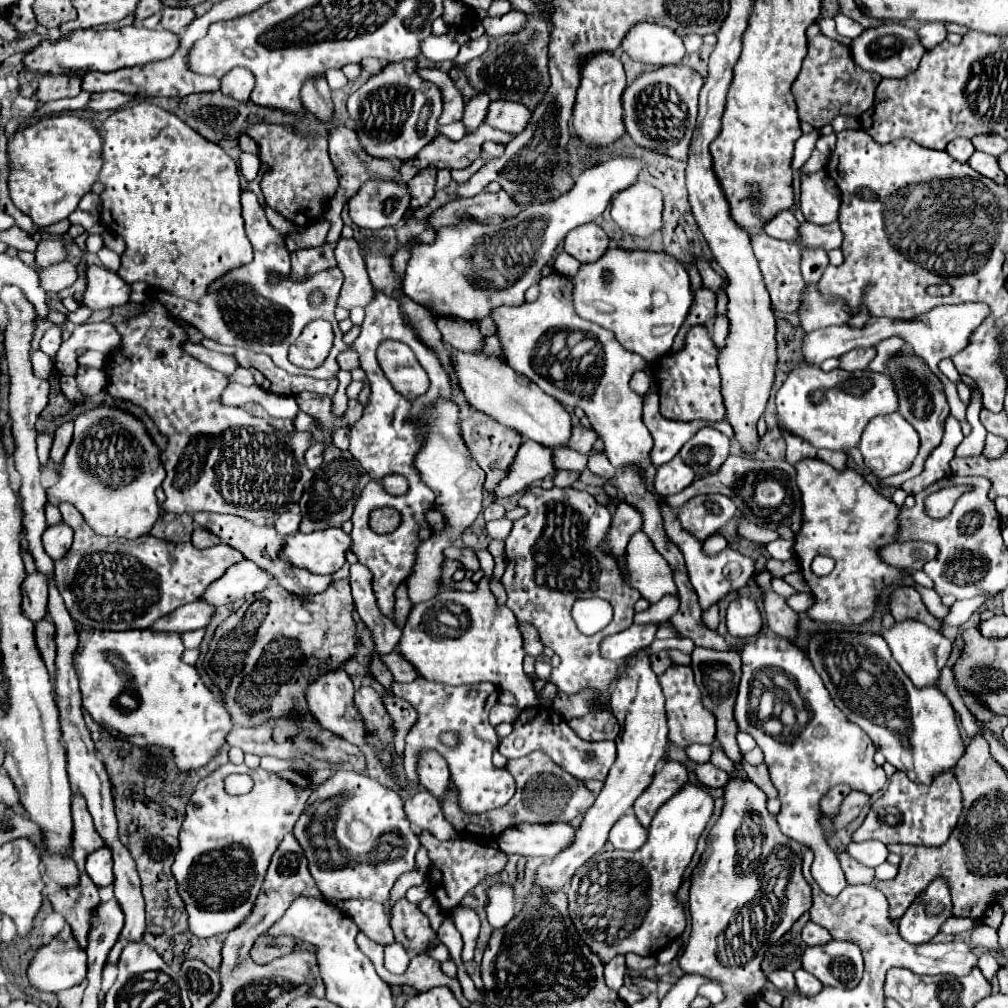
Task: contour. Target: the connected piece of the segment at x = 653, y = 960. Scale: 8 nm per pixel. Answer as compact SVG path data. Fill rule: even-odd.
M628 954L626 956L626 966L628 970L636 970L636 972L642 972L646 968L652 968L658 964L658 958L656 956L648 956L648 958L642 958L642 956L636 956L636 954Z

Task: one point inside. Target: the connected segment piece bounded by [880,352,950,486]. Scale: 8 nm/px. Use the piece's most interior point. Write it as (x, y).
(921, 402)

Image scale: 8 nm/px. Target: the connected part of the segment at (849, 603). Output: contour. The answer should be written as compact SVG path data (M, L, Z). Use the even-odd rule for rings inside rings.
M804 458L796 462L794 468L796 468L796 482L802 492L802 530L796 534L794 552L800 564L800 572L804 574L810 586L810 592L814 596L814 604L806 610L806 614L810 620L824 622L824 624L832 624L832 622L854 624L854 626L866 624L874 616L876 602L884 590L884 582L892 582L896 586L904 576L910 574L908 568L890 566L888 562L882 562L882 558L878 556L878 550L882 546L888 546L894 542L894 530L898 530L898 526L894 526L894 518L898 518L898 510L904 510L904 506L898 506L892 500L884 498L854 468L836 470L830 464L822 462L820 458ZM818 554L824 554L836 560L836 568L822 578L812 574L810 570L810 564Z

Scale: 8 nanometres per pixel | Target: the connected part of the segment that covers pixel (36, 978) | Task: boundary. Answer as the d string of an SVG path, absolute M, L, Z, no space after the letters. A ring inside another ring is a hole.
M64 926L48 944L40 946L28 966L28 980L30 986L42 992L58 992L80 984L86 978L86 954L74 940L68 926Z

